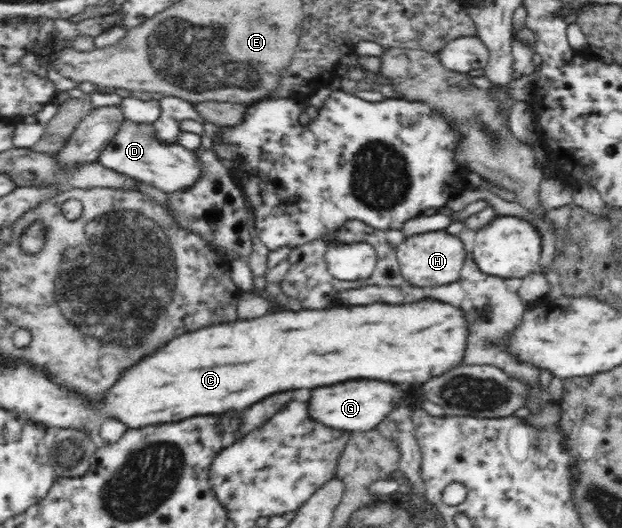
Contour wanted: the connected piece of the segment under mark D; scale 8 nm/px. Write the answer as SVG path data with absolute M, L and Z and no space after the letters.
M123 120L117 134L101 150L97 162L127 177L150 184L163 192L183 192L201 178L201 165L193 151L172 142L159 142L152 124Z

